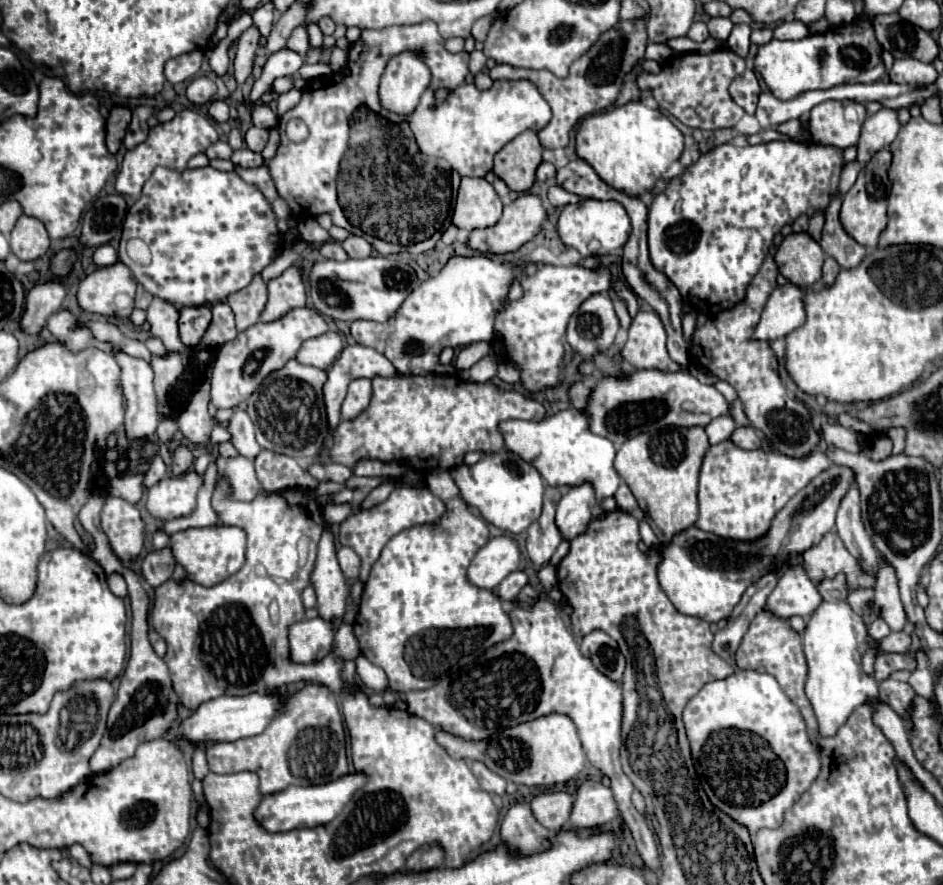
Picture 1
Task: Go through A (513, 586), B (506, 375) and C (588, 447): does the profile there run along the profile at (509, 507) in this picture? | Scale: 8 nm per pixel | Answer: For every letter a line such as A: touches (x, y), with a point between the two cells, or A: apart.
A: apart
B: apart
C: touches (524, 460)

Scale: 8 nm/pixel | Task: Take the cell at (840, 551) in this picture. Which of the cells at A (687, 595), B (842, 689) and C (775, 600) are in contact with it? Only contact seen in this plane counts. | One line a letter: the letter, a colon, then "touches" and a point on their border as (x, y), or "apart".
A: touches (818, 543)
B: touches (834, 577)
C: touches (807, 574)

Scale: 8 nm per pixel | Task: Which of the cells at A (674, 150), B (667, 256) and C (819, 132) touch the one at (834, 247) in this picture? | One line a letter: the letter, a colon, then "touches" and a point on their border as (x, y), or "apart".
A: apart
B: touches (830, 202)
C: apart

